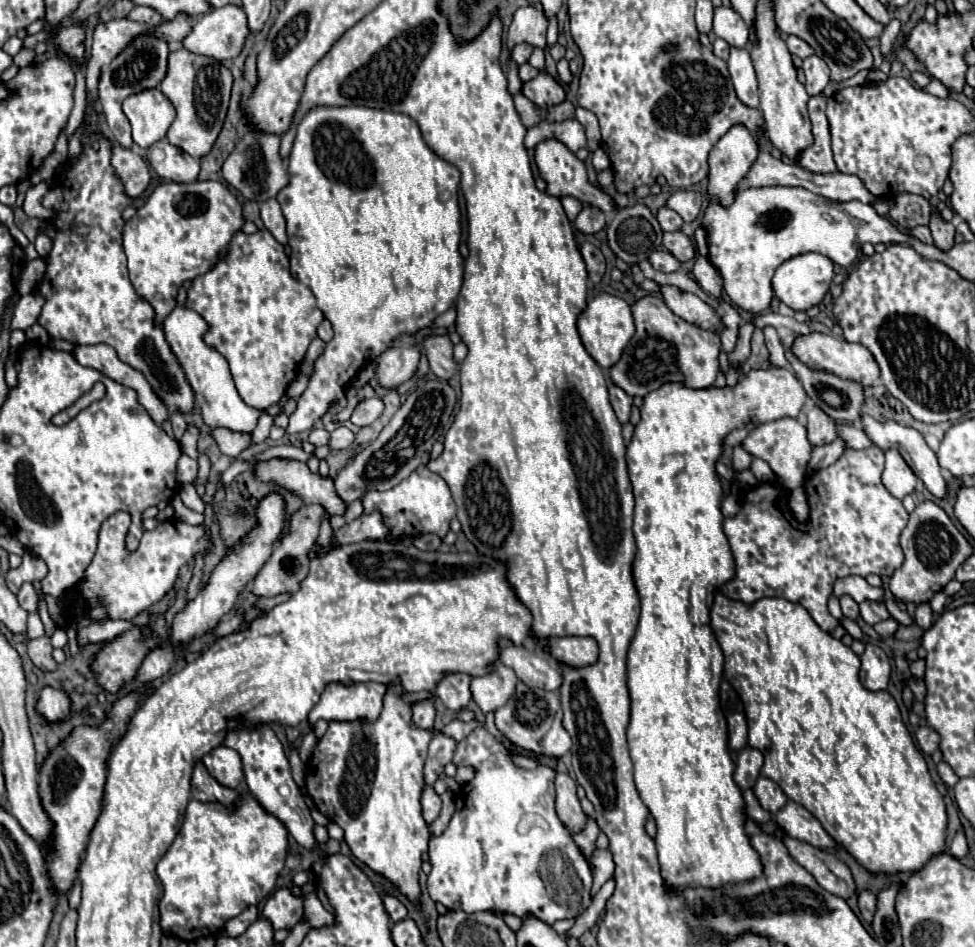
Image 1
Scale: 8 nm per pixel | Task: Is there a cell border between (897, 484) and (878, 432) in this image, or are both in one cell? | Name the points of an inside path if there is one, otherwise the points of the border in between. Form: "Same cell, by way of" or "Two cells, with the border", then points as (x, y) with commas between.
Two cells, with the border (884, 452), (889, 449), (897, 449), (901, 457), (907, 462), (907, 465), (913, 470), (913, 473), (919, 478), (920, 483)

